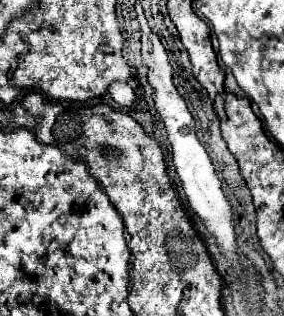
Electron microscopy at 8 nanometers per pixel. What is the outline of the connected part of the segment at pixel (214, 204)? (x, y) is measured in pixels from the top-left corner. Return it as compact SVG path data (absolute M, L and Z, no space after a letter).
M141 27L141 55L143 55L143 59L139 57L139 61L129 61L129 63L136 68L136 77L143 75L149 81L149 85L153 87L155 109L161 115L165 131L169 135L171 149L173 149L173 165L175 165L177 175L183 183L189 205L205 221L207 229L215 235L223 255L235 267L239 257L235 253L235 223L233 223L231 203L223 195L221 181L213 169L213 163L211 163L205 147L199 143L199 139L195 135L195 121L193 121L189 109L185 105L185 99L179 95L179 91L173 85L173 69L169 65L169 57L167 57L167 53L163 53L163 45L161 45L159 37L151 29L145 29L145 27Z

